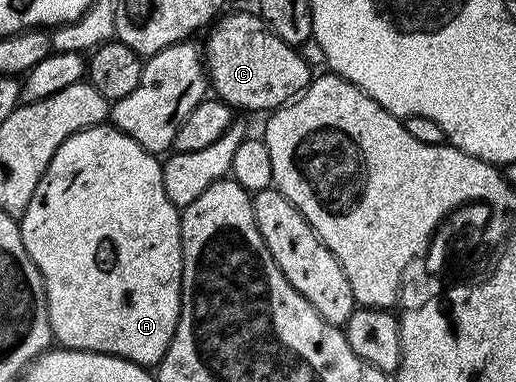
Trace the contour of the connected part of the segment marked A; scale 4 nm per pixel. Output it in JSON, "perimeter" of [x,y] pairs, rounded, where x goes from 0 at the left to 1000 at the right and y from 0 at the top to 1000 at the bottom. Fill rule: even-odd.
{"perimeter":[[[174,327],[171,338],[134,353],[134,364],[126,364],[126,374],[110,385],[103,416],[95,416],[95,437],[87,437],[87,458],[79,458],[79,479],[72,479],[72,500],[64,500],[64,521],[56,521],[56,531],[45,545],[35,584],[41,636],[48,636],[48,657],[56,678],[64,678],[83,733],[99,880],[120,911],[155,914],[159,924],[209,924],[215,935],[233,935],[236,945],[254,945],[260,955],[306,958],[339,874],[355,791],[355,628],[349,565],[349,539],[337,537],[320,505],[316,421],[302,403],[281,395],[273,374],[266,374],[221,327]]]}

